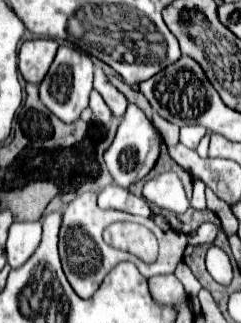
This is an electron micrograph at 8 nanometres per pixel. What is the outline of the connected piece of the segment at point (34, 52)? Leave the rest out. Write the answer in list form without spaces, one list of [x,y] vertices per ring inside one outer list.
[[[29,39],[19,47],[19,71],[25,81],[39,85],[47,75],[59,43],[55,39]]]

